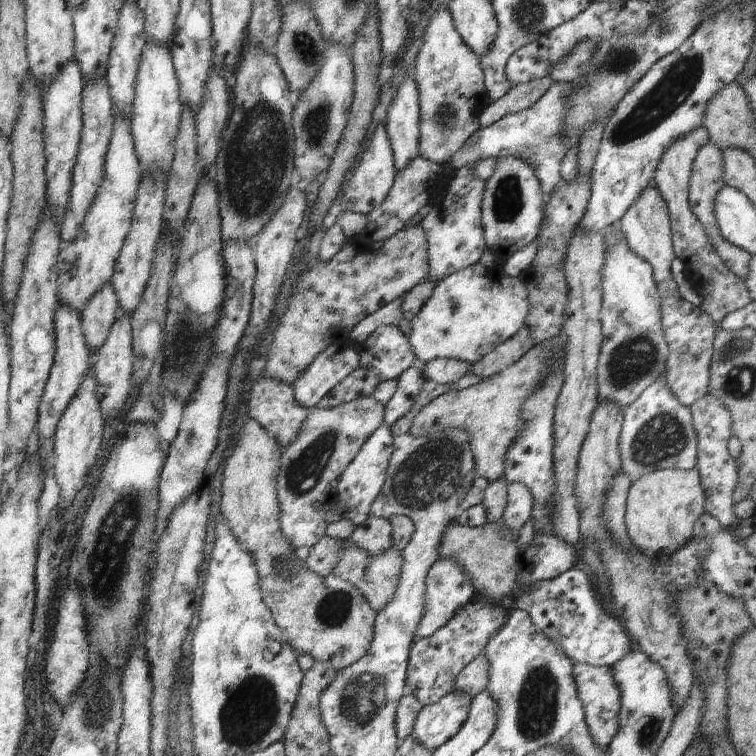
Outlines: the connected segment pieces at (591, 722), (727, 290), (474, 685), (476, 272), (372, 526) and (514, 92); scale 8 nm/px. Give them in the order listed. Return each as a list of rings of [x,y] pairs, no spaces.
[[[587,663],[572,664],[572,677],[576,695],[582,704],[584,721],[590,737],[603,749],[611,742],[618,729],[619,691],[612,677],[610,666],[595,666]]]
[[[699,126],[689,134],[680,139],[664,150],[663,156],[659,159],[654,170],[653,186],[665,202],[670,218],[670,230],[673,232],[672,249],[683,263],[686,275],[692,286],[695,286],[697,294],[701,296],[699,308],[711,319],[711,322],[719,328],[720,322],[725,318],[729,311],[743,308],[752,301],[744,285],[744,279],[735,276],[724,264],[719,255],[714,251],[708,241],[706,232],[701,223],[693,216],[689,205],[688,197],[688,178],[690,168],[696,152],[708,142],[708,132],[705,127]]]
[[[483,652],[470,662],[456,678],[455,689],[476,697],[488,688],[490,681],[490,659]]]
[[[481,261],[444,278],[437,284],[433,296],[421,312],[410,321],[409,339],[414,346],[414,353],[426,363],[435,359],[457,359],[473,365],[479,362],[525,325],[526,314],[529,312],[529,296],[525,285],[521,278],[508,278],[498,267],[486,267]]]
[[[371,515],[349,538],[362,551],[367,551],[370,555],[380,555],[394,546],[393,531],[390,520]]]
[[[547,75],[540,79],[530,80],[525,84],[511,86],[501,98],[492,101],[482,112],[482,115],[479,116],[479,129],[491,126],[502,116],[519,112],[534,103],[536,98],[539,98],[544,90],[547,90],[550,81],[550,76]]]

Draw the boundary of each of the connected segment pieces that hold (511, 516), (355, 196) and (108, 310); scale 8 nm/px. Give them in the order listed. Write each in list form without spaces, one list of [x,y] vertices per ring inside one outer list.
[[[507,483],[506,486],[506,508],[500,522],[505,524],[513,535],[518,535],[523,522],[530,518],[533,498],[530,490],[521,483]]]
[[[380,124],[375,128],[375,132],[369,137],[370,143],[364,153],[359,157],[359,165],[355,168],[353,176],[345,186],[343,197],[343,208],[352,213],[359,213],[367,216],[378,206],[381,206],[386,198],[390,196],[395,177],[398,170],[395,164],[394,148],[388,133],[386,124]]]
[[[110,283],[104,286],[81,313],[86,343],[91,354],[97,354],[110,337],[110,330],[121,314],[118,294]]]

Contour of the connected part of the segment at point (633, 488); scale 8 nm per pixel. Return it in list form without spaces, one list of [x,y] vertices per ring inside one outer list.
[[[663,469],[633,481],[626,496],[624,525],[634,546],[643,552],[673,554],[692,538],[694,522],[704,510],[697,469]]]

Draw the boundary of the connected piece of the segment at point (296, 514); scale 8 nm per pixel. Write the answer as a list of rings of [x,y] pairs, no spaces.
[[[373,397],[357,398],[332,409],[310,409],[310,415],[293,444],[282,454],[278,499],[282,506],[282,531],[301,553],[325,537],[328,514],[339,504],[338,484],[347,467],[358,458],[367,439],[386,422],[386,405]]]

